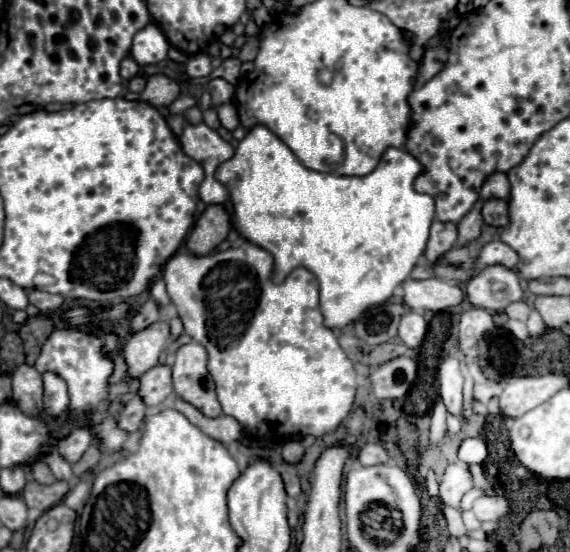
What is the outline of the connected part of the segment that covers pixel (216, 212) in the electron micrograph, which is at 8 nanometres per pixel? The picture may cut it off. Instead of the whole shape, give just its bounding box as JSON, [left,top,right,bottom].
[187,204,231,256]

